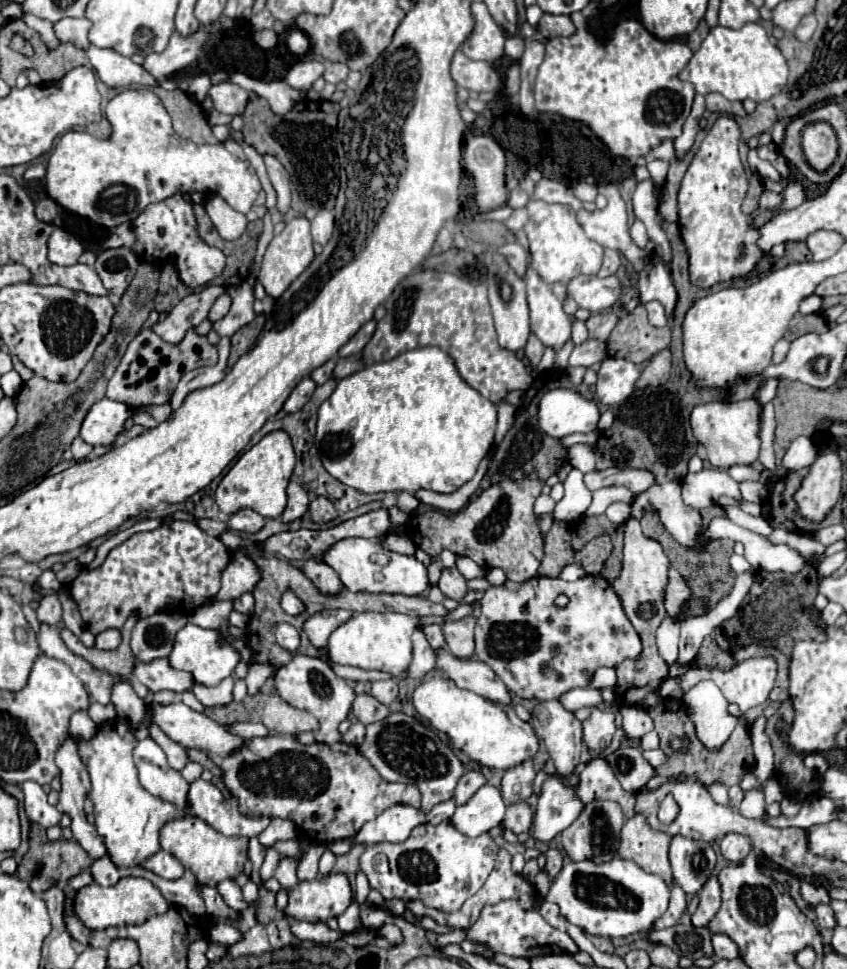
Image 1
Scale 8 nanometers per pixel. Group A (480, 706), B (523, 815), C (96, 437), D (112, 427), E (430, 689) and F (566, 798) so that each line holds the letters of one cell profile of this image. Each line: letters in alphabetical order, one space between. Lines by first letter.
A E
B
C D
F

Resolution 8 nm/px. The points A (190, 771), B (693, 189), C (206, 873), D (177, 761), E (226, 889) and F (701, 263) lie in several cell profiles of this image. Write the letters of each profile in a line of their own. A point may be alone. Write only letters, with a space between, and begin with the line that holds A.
A
B F
C
D
E

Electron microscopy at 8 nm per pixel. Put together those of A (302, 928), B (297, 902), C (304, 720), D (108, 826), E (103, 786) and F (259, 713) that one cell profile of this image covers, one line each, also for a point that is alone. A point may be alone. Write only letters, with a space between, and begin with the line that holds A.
A
B
C F
D E

